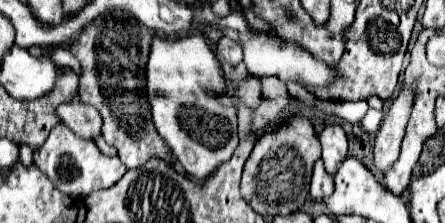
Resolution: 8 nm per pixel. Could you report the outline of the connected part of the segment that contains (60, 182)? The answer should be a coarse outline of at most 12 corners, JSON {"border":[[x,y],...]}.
{"border":[[57,124],[33,164],[81,200],[125,174],[117,156]]}

